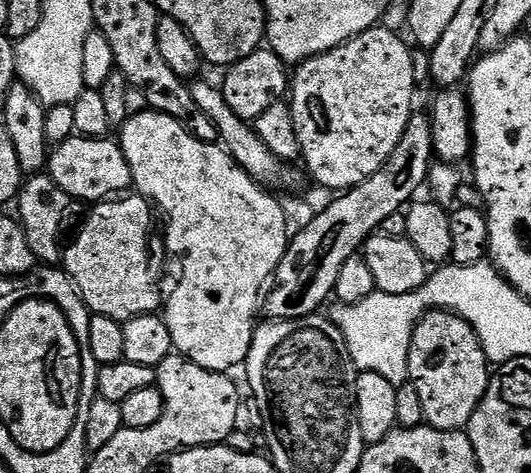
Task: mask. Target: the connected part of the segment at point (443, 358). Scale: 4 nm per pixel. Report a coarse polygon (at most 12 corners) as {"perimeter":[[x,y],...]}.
{"perimeter":[[451,311],[413,327],[408,382],[425,423],[468,428],[491,364]]}

